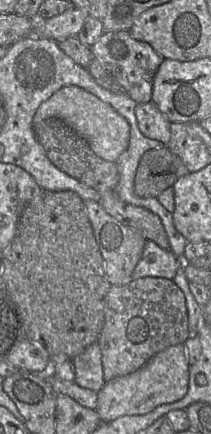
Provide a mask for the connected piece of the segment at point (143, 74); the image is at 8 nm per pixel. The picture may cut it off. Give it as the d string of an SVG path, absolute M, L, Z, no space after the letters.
M105 31L90 49L94 58L121 70L126 80L126 94L132 100L137 104L151 101L153 79L164 58L148 43L134 39L129 31Z

